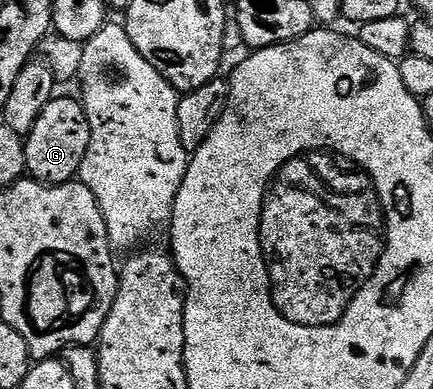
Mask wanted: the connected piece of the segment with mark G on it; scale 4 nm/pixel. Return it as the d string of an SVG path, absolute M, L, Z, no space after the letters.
M54 96L47 104L47 108L39 112L39 120L35 120L35 128L31 128L31 132L24 135L24 140L27 156L25 169L28 177L34 182L42 182L45 186L72 182L78 177L80 165L83 164L83 158L91 141L87 112L76 97L73 99Z

